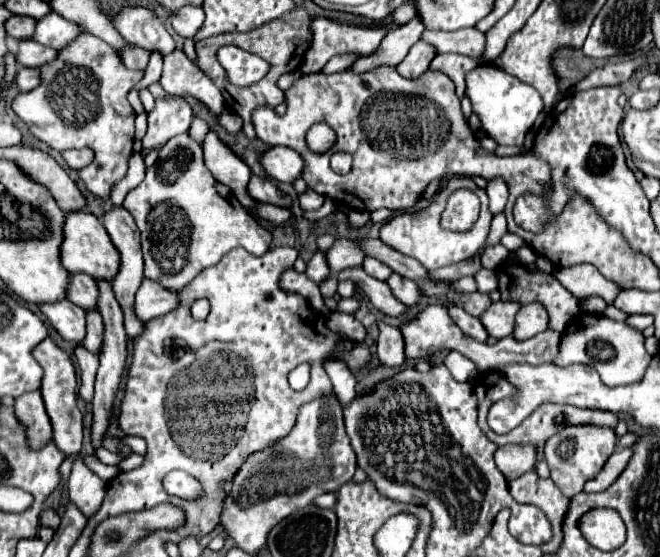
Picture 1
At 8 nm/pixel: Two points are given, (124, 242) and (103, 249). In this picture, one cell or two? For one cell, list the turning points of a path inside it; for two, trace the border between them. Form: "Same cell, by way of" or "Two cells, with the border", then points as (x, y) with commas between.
Two cells, with the border (102, 219), (103, 226), (118, 252), (118, 272), (114, 273), (114, 278), (111, 281)

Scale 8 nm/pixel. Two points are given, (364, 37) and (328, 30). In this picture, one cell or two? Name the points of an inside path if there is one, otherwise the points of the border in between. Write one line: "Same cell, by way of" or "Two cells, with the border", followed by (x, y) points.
Same cell, by way of (350, 34)

